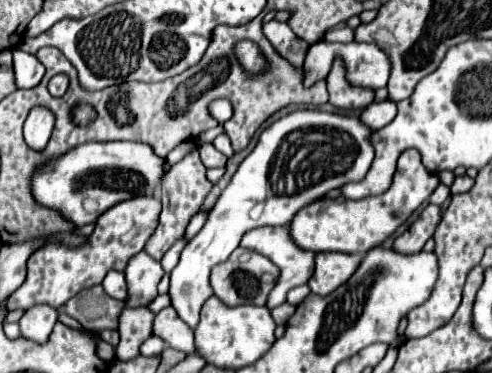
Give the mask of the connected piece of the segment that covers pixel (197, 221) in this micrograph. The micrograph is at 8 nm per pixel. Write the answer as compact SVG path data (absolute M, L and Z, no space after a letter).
M204 209L204 211L200 211L200 213L196 213L196 215L192 217L192 221L190 221L190 225L188 225L186 233L184 233L188 239L190 239L190 237L194 237L194 233L198 233L198 229L202 229L202 225L206 223L208 213L210 213L210 211L206 211L206 209Z

